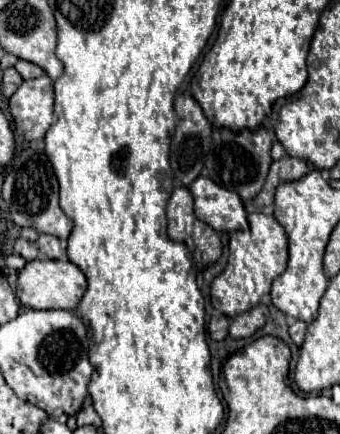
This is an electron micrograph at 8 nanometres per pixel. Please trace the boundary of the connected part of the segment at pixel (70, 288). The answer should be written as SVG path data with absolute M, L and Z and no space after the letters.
M47 259L47 261L29 261L21 271L19 271L19 285L17 285L17 297L21 305L31 307L31 309L67 309L73 311L81 297L85 295L87 281L85 275L77 265L71 261L57 261L57 259Z

